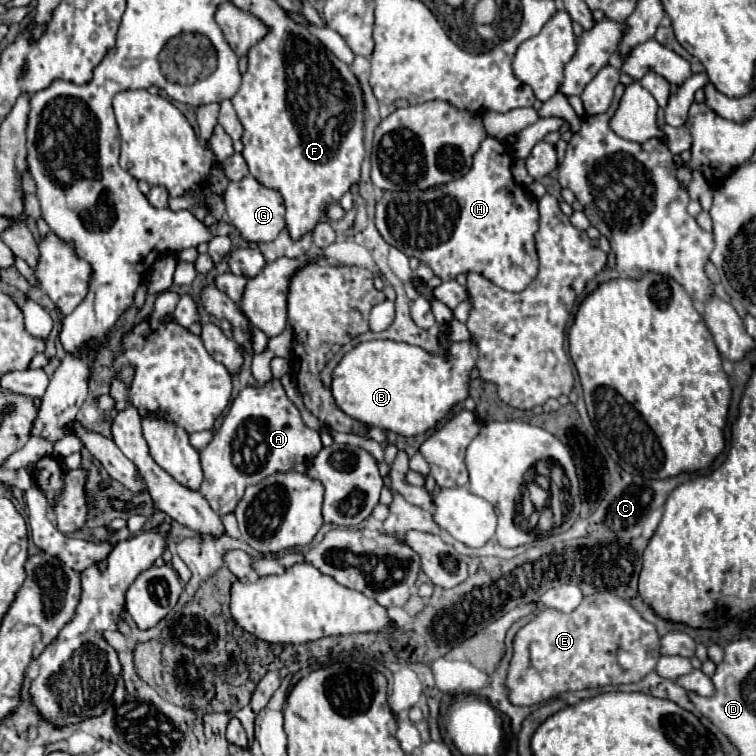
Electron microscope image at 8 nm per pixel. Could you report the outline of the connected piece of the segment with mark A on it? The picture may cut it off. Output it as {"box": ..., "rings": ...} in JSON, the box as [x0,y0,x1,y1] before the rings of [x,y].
{"box":[200,380,320,514],"rings":[[[270,380],[264,386],[246,386],[234,398],[212,442],[200,452],[204,470],[200,494],[216,514],[234,512],[248,486],[262,482],[274,472],[292,470],[298,462],[310,464],[320,450],[320,434],[304,426],[298,408],[288,400],[280,380]]]}

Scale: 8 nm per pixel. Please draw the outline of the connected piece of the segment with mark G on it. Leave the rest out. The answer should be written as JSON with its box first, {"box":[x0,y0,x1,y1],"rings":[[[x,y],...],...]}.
{"box":[224,176,286,242],"rings":[[[246,176],[246,178],[238,180],[238,182],[230,182],[226,192],[224,192],[224,204],[226,204],[230,224],[248,242],[270,242],[286,226],[286,220],[284,220],[286,210],[284,210],[282,194],[278,190],[262,186],[252,176]]]}

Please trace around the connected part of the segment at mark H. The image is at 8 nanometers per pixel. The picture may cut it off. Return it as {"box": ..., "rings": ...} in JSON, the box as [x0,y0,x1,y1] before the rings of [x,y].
{"box":[376,136,538,292],"rings":[[[486,136],[480,144],[480,150],[474,154],[472,168],[466,176],[430,190],[420,190],[420,200],[412,200],[408,192],[386,190],[382,200],[376,204],[376,228],[390,246],[428,264],[440,280],[452,280],[458,274],[476,272],[504,290],[520,292],[538,274],[538,256],[534,248],[534,234],[538,230],[538,204],[536,198],[528,198],[526,190],[512,180],[510,166],[512,156],[506,144]]]}

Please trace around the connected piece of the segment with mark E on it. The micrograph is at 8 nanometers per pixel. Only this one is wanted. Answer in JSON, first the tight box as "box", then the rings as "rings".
{"box":[506,594,660,706],"rings":[[[592,594],[582,600],[582,604],[570,612],[558,612],[552,608],[544,608],[534,620],[522,626],[514,636],[514,656],[506,674],[506,690],[508,700],[516,706],[532,706],[544,700],[554,698],[562,692],[592,688],[592,686],[608,686],[608,684],[630,684],[642,680],[648,672],[656,668],[660,658],[660,636],[656,626],[646,622],[626,600],[616,598],[616,594]]]}

